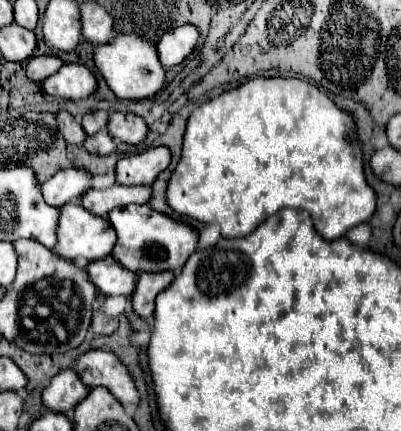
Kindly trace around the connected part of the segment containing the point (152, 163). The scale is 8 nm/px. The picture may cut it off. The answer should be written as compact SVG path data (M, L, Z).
M166 147L146 149L130 155L116 165L116 183L120 185L152 185L154 179L170 165L170 151Z

